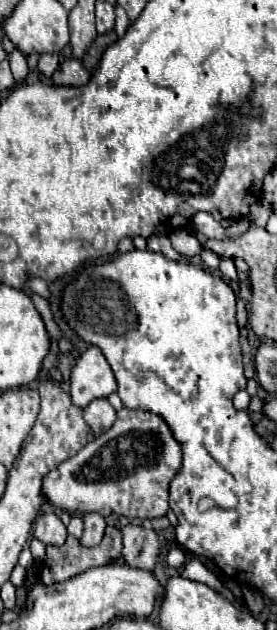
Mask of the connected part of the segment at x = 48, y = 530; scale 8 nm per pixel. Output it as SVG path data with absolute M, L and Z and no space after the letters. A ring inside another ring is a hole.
M42 513L34 523L34 537L44 545L62 545L66 541L66 527L56 513Z

